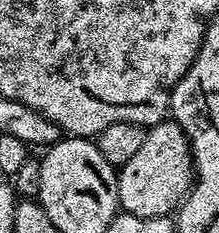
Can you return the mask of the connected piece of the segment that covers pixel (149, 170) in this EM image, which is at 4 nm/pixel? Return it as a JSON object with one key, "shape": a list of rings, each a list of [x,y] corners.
{"shape":[[[166,121],[148,128],[143,145],[117,171],[117,201],[120,210],[135,217],[172,216],[193,187],[193,151],[178,123]]]}

